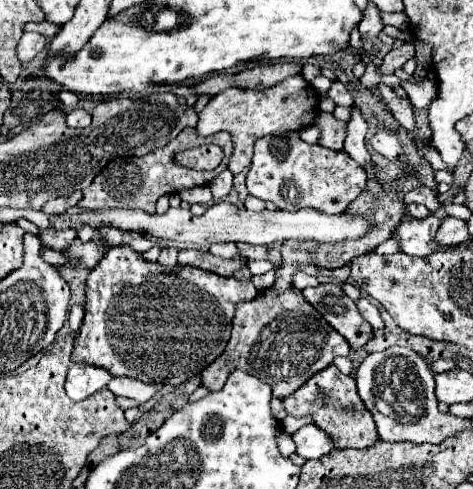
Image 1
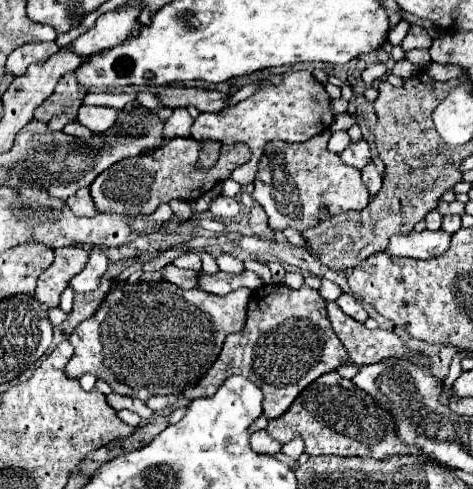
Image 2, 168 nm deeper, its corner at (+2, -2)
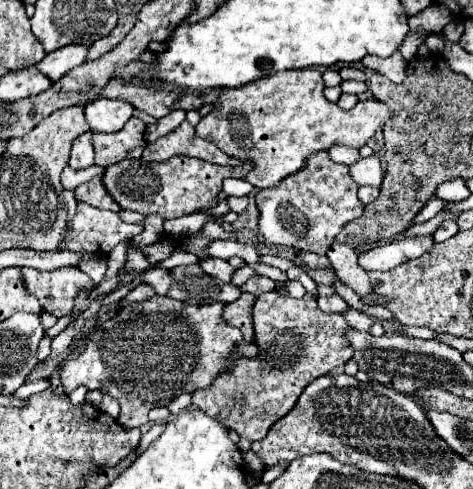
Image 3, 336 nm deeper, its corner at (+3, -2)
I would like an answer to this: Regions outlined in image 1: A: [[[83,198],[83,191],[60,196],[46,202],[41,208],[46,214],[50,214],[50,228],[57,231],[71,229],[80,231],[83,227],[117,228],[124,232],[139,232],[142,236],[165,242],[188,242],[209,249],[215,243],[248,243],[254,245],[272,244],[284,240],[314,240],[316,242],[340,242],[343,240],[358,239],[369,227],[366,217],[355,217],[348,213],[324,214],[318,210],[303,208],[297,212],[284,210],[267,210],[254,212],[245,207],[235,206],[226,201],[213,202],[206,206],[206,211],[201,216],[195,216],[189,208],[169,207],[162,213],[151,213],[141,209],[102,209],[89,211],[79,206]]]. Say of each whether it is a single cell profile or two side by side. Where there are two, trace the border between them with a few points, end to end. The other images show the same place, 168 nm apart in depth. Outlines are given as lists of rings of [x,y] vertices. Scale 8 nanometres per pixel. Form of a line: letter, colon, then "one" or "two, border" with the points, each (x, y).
A: two, border (78, 205), (74, 204), (62, 213), (51, 215)

